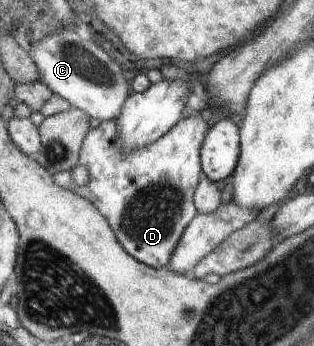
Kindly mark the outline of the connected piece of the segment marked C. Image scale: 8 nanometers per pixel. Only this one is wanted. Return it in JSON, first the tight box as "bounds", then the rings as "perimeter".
{"bounds":[29,27,128,120],"perimeter":[[[70,27],[45,36],[29,49],[41,81],[53,94],[64,97],[74,108],[82,109],[90,118],[116,120],[128,99],[128,82],[120,66],[110,59],[93,40],[83,39]]]}

